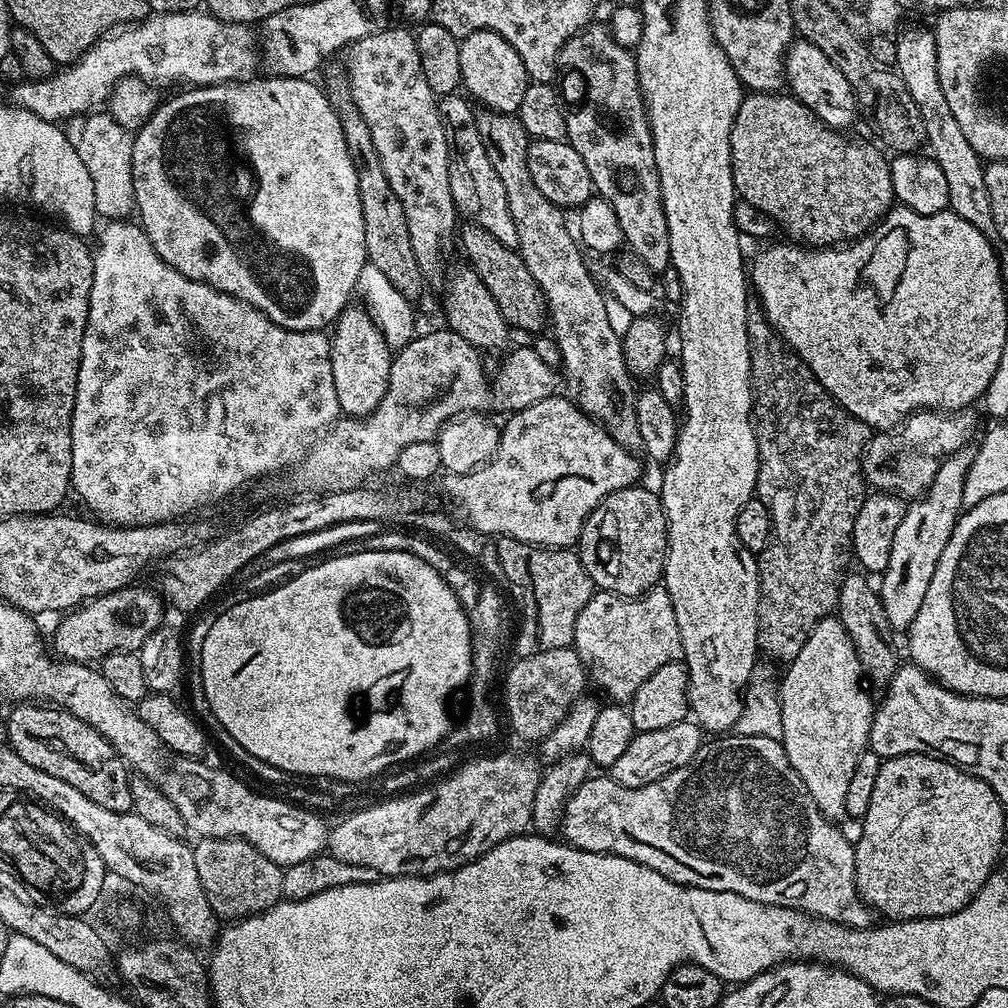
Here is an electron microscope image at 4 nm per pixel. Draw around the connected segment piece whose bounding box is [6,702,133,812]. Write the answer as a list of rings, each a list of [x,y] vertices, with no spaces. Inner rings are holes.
[[[20,702],[13,708],[16,709],[6,717],[7,743],[18,754],[18,758],[30,762],[30,766],[35,766],[37,770],[54,774],[54,778],[62,778],[62,782],[70,782],[70,786],[82,790],[82,794],[86,794],[90,802],[98,802],[98,806],[106,806],[106,810],[133,811],[129,765],[117,754],[112,743],[102,734],[98,734],[98,730],[82,722],[82,718],[74,718],[74,714],[70,714],[66,709],[55,707],[48,702]]]

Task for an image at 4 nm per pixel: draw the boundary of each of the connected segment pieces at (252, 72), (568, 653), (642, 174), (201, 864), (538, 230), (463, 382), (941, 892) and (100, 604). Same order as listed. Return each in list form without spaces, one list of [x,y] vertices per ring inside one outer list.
[[[207,10],[195,12],[161,11],[161,16],[149,15],[147,20],[121,27],[111,34],[105,34],[95,40],[73,64],[53,71],[44,80],[29,80],[15,85],[11,89],[11,103],[18,108],[30,110],[43,120],[65,122],[79,112],[91,113],[99,109],[111,96],[114,86],[122,78],[136,76],[153,86],[160,84],[184,84],[180,86],[203,86],[206,84],[230,84],[246,80],[257,75],[258,64],[258,36],[247,24],[235,24],[230,21],[219,20]]]
[[[572,646],[539,651],[519,658],[515,663],[504,680],[504,704],[508,707],[508,720],[522,739],[539,742],[564,721],[572,709],[572,703],[585,695],[584,663]]]
[[[593,22],[589,24],[588,27],[583,28],[578,34],[571,36],[566,42],[566,46],[562,46],[560,59],[558,61],[558,72],[558,91],[563,103],[566,105],[564,117],[566,118],[566,130],[568,131],[566,139],[568,143],[574,146],[574,150],[578,150],[578,154],[582,154],[582,162],[586,162],[586,170],[590,170],[593,189],[595,189],[603,200],[610,202],[610,206],[614,206],[614,214],[618,214],[618,226],[622,226],[624,244],[627,245],[634,254],[638,254],[638,258],[642,258],[642,262],[646,262],[646,266],[650,268],[653,274],[663,274],[672,263],[672,255],[670,254],[670,230],[666,226],[666,214],[664,213],[664,203],[662,202],[658,166],[654,162],[652,131],[648,125],[648,112],[644,108],[642,90],[638,82],[635,55],[633,55],[629,49],[618,46],[618,42],[613,38],[611,31],[609,31],[605,25],[603,28],[599,22]]]
[[[206,836],[192,844],[192,853],[194,867],[198,869],[198,879],[202,882],[202,890],[206,894],[206,902],[210,902],[212,913],[221,921],[235,922],[245,920],[247,916],[259,916],[266,909],[281,903],[284,868],[270,862],[270,858],[250,846],[250,842],[240,840],[236,836]]]
[[[477,111],[476,125],[478,134],[482,137],[482,146],[486,146],[486,158],[490,158],[490,166],[494,166],[498,178],[502,178],[502,187],[506,189],[506,202],[510,206],[510,214],[518,230],[520,257],[526,262],[526,270],[530,270],[534,282],[540,287],[540,293],[544,296],[550,328],[552,324],[550,332],[558,342],[562,373],[564,372],[562,384],[568,387],[566,395],[581,412],[601,424],[610,434],[610,438],[618,442],[618,446],[622,446],[630,453],[639,453],[642,449],[642,434],[638,434],[638,418],[634,414],[636,392],[634,387],[632,388],[634,380],[622,354],[621,337],[616,336],[610,327],[606,315],[605,293],[590,268],[588,272],[588,264],[584,261],[585,253],[569,221],[568,224],[564,221],[565,213],[557,204],[550,202],[550,198],[546,198],[546,194],[542,194],[542,190],[534,186],[534,178],[530,178],[530,166],[526,163],[530,143],[529,134],[520,119],[506,112]]]
[[[449,328],[432,330],[424,335],[418,334],[404,348],[399,349],[392,360],[390,378],[387,379],[386,394],[383,395],[382,402],[370,415],[363,417],[366,422],[366,436],[360,444],[360,450],[364,454],[364,460],[391,460],[396,464],[400,451],[408,444],[435,441],[440,429],[454,416],[466,412],[488,414],[502,410],[520,411],[534,402],[541,401],[542,398],[555,395],[555,386],[558,386],[557,379],[556,382],[554,380],[555,369],[546,366],[546,362],[539,358],[531,345],[524,344],[514,349],[503,362],[498,376],[490,384],[484,374],[481,356],[483,355],[479,349]]]
[[[915,752],[909,756],[890,756],[881,763],[878,770],[878,778],[874,781],[874,794],[870,797],[870,810],[862,817],[864,824],[860,828],[860,837],[855,837],[856,849],[856,888],[860,891],[860,897],[869,908],[880,912],[892,922],[901,920],[921,920],[922,918],[934,918],[935,916],[949,916],[958,910],[962,910],[972,901],[972,897],[980,891],[988,877],[997,867],[996,859],[1004,848],[1004,812],[1005,805],[994,794],[994,790],[985,780],[979,780],[970,772],[938,756],[923,756]]]
[[[138,587],[114,590],[80,604],[74,612],[80,620],[64,620],[56,628],[55,655],[75,664],[88,664],[103,660],[111,652],[139,653],[149,632],[161,627],[166,604],[151,587]]]

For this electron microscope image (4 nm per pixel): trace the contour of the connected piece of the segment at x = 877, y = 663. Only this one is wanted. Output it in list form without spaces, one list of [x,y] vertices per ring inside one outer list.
[[[852,570],[845,575],[840,582],[836,612],[846,634],[850,634],[850,642],[854,642],[854,650],[858,654],[861,673],[867,679],[869,676],[874,683],[880,684],[879,686],[886,686],[896,672],[898,659],[896,660],[896,652],[892,649],[891,638],[893,639],[893,637],[890,635],[890,629],[886,622],[880,593],[867,579],[871,580],[860,570]]]

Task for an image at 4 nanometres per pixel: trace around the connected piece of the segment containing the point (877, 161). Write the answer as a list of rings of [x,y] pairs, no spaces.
[[[752,92],[741,99],[730,134],[737,197],[776,220],[777,225],[785,228],[792,235],[789,237],[801,245],[840,246],[851,242],[875,229],[894,204],[889,161],[885,153],[872,144],[851,140],[843,131],[827,128],[791,94]]]

